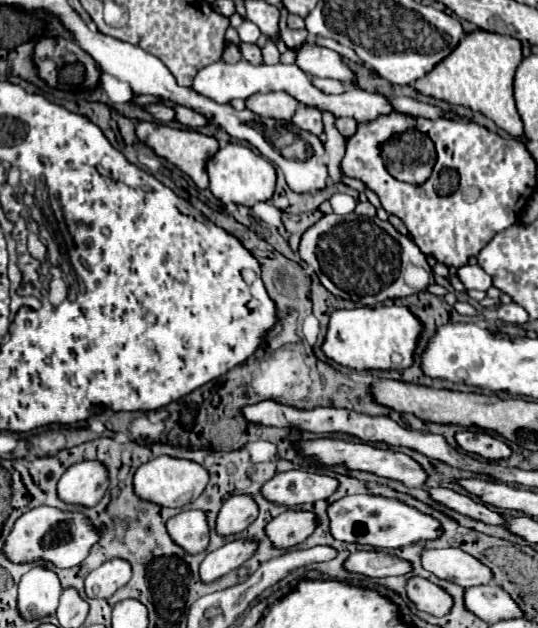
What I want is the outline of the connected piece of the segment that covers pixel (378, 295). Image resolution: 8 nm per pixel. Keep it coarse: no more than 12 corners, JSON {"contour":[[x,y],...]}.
{"contour":[[323,216],[297,252],[331,294],[363,306],[431,274],[389,222]]}

